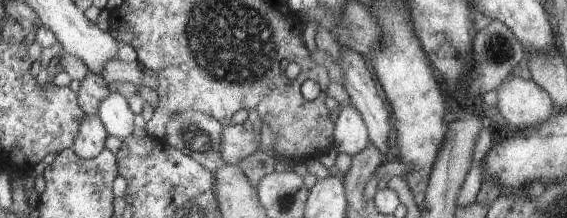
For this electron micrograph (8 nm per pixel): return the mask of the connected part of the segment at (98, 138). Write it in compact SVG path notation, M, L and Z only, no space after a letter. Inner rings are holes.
M98 115L89 116L82 124L82 129L80 129L71 150L84 160L96 158L104 149L106 131L106 125L103 124Z

